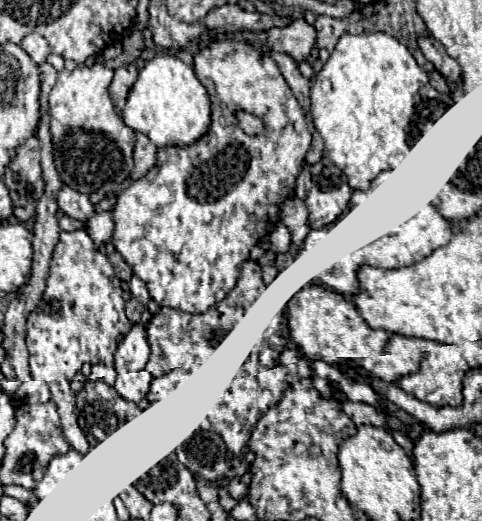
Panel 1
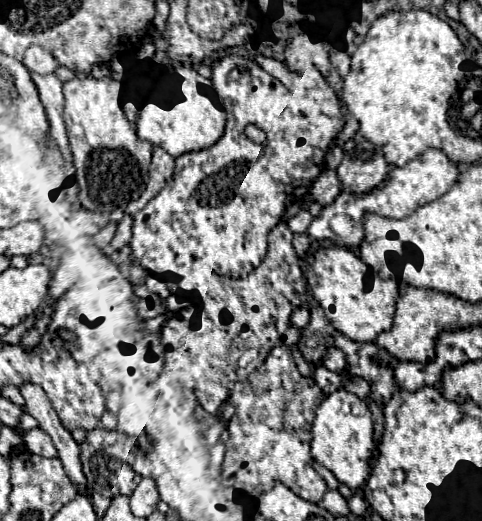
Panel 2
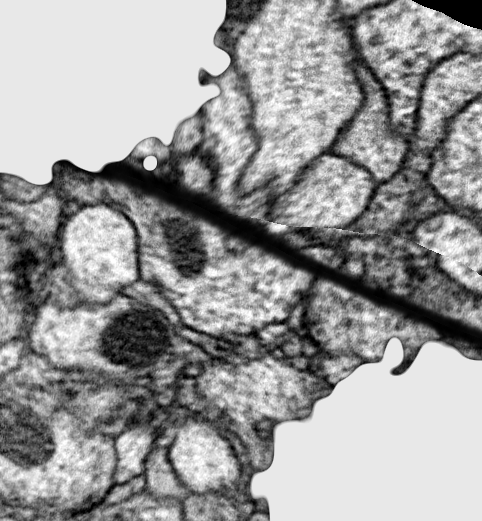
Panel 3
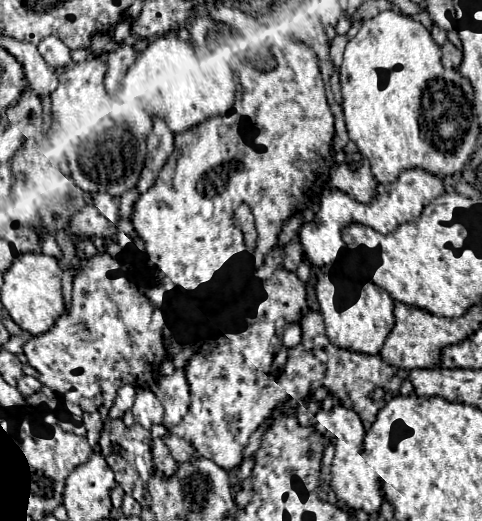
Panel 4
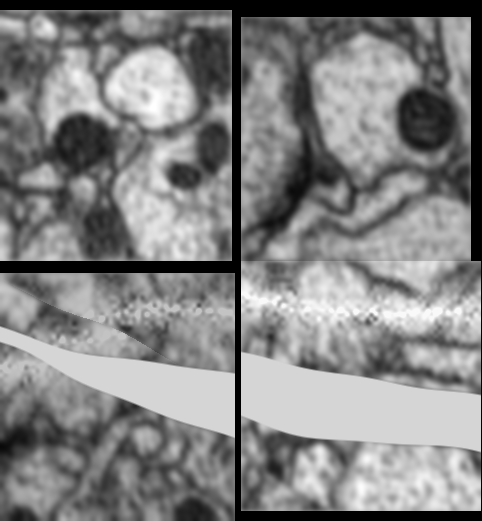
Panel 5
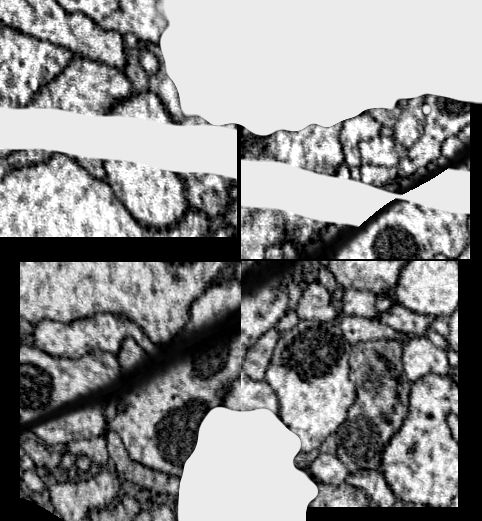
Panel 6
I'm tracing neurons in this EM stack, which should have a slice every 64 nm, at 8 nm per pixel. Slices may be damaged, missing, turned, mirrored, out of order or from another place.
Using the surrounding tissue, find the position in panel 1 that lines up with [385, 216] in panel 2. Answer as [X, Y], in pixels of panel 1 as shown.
[378, 268]

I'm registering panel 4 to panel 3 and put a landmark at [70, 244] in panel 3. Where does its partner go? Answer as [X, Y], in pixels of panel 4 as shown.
[158, 54]

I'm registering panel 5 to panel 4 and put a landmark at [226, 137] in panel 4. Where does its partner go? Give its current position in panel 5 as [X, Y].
[195, 139]

